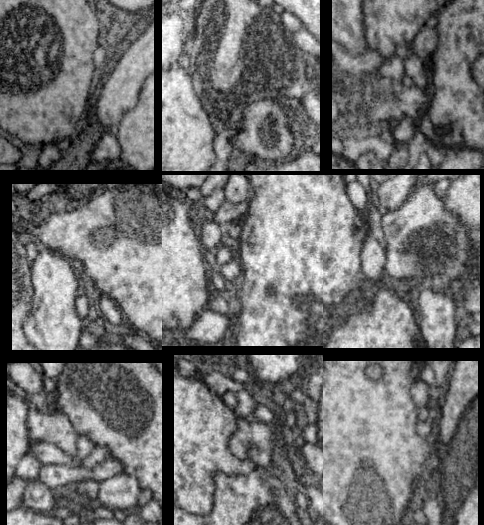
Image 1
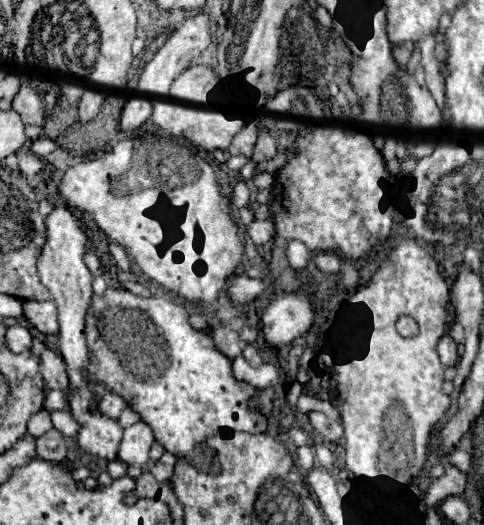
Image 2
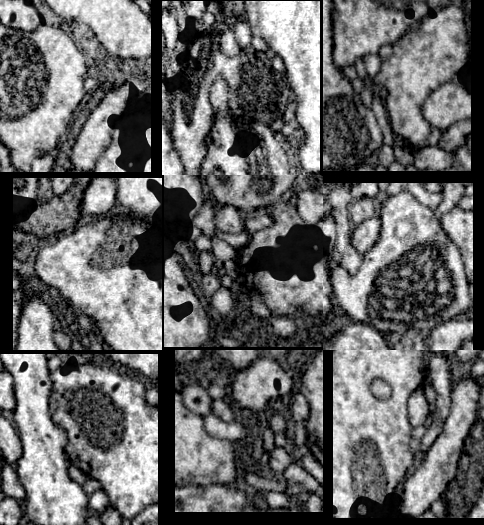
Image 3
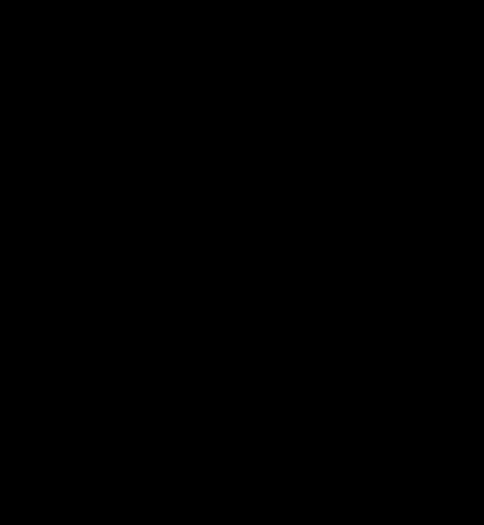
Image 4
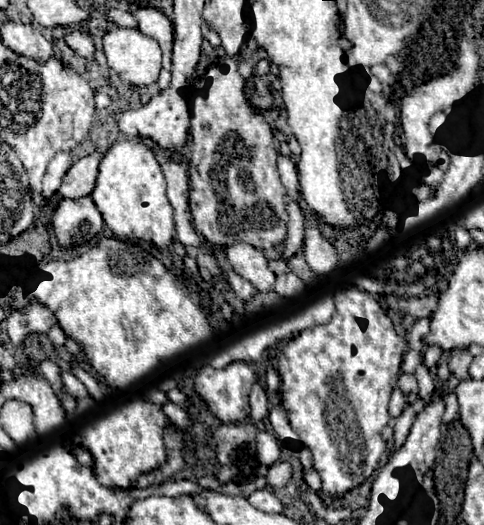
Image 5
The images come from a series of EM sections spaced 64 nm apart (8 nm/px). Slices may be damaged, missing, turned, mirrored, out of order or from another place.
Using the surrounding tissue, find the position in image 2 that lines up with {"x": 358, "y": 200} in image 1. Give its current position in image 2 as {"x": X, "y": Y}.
{"x": 391, "y": 151}

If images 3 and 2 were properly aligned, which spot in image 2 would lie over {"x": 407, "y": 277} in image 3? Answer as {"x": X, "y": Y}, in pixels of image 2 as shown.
{"x": 460, "y": 185}

